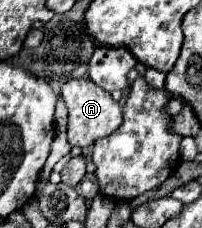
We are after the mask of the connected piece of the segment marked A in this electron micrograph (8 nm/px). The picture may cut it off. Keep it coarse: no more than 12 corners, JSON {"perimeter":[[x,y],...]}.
{"perimeter":[[89,78],[61,86],[71,146],[113,134],[121,106]]}

